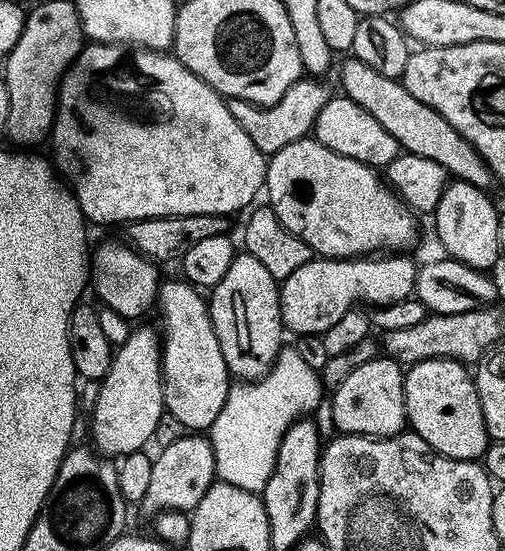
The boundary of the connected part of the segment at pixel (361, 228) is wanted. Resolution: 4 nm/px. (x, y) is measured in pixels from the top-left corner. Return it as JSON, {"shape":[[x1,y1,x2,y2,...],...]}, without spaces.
{"shape":[[303,137,294,139,284,149,280,149,275,155,269,156,266,165,266,181,264,184,264,195,270,198,269,210,274,212,277,219,290,230,291,235,301,239,311,252,322,257,362,257,367,253,378,253,381,247,406,247,414,239,414,218,415,212,402,202,401,198,384,182,383,176,368,163,362,163,359,159,349,159,347,155,336,153,328,149,323,143,318,142,314,137]]}

